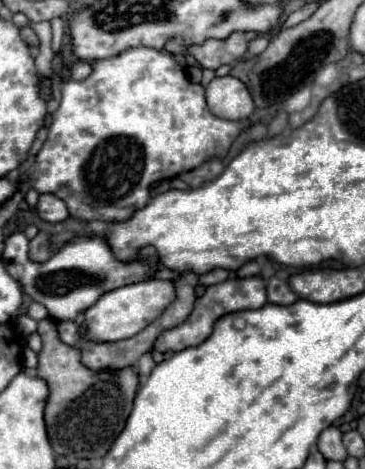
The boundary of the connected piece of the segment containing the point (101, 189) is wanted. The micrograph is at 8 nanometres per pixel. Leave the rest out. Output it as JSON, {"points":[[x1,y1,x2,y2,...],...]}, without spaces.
{"points":[[144,46,142,48,128,48,116,56,110,56,104,60,92,60,90,66,92,66,92,72,84,80,64,80,62,82,62,86,60,86,62,88,62,102,60,102,58,110,52,114,48,138,36,156,36,162,34,162,34,168,30,172,30,180,28,180,30,186,36,188,40,194,50,192,50,194,56,194,60,200,64,200,70,216,74,216,74,218,82,218,82,220,96,218,96,220,106,220,106,222,130,218,140,206,146,206,148,186,152,182,166,180,166,178,178,176,182,172,188,172,192,168,198,168,202,162,206,162,212,156,226,156,226,152,232,146,232,140,242,132,240,122,222,120,222,118,216,118,210,114,210,110,206,106,206,98,204,98,204,88,200,84,194,84,186,76,186,70,166,50,152,50,152,48,144,48]]}

